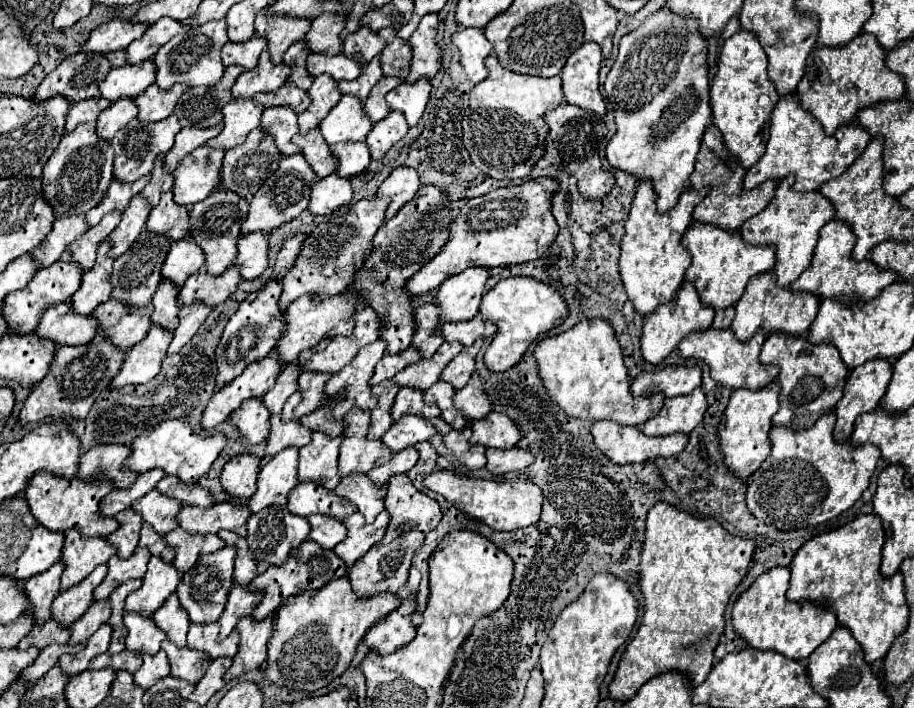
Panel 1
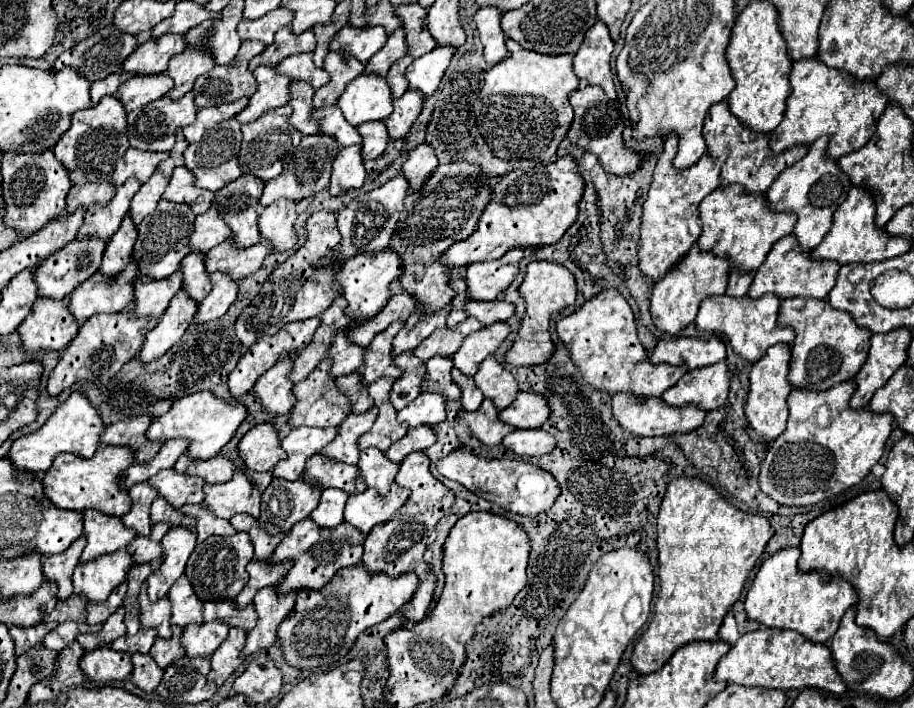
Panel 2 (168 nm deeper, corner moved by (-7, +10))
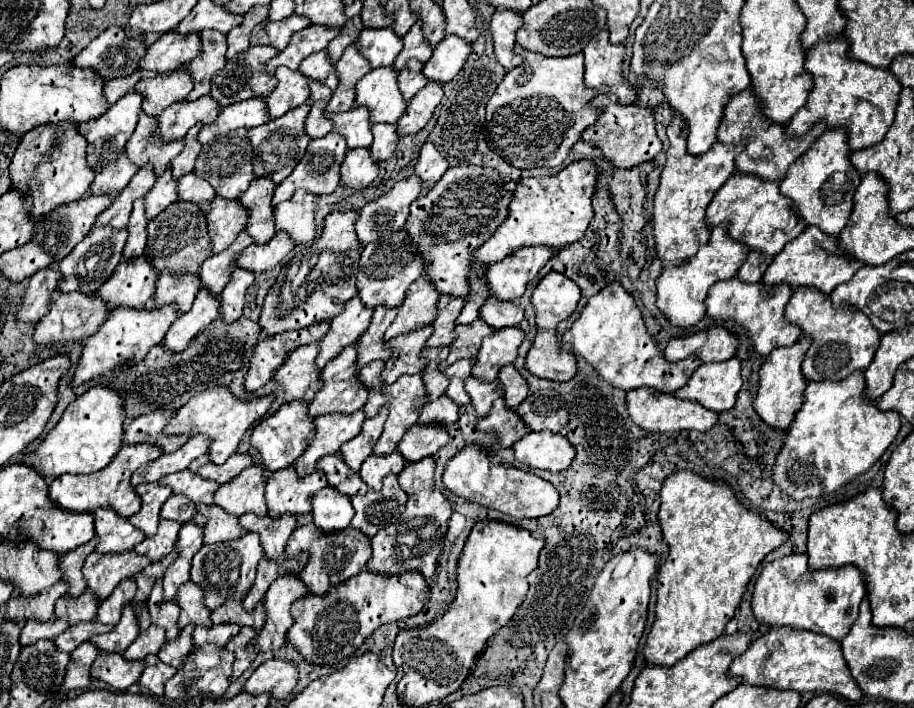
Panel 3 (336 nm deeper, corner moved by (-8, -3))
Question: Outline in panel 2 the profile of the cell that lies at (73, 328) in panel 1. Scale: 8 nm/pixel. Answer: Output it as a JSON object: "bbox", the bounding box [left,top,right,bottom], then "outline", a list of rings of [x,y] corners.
{"bbox":[69,261,137,321],"outline":[[[131,261],[117,277],[107,279],[101,273],[95,273],[93,277],[89,277],[89,281],[85,281],[85,285],[79,285],[71,297],[69,297],[69,311],[73,313],[73,317],[77,321],[87,321],[91,315],[97,313],[119,313],[123,311],[127,305],[133,303],[133,281],[137,277],[137,263]]]}

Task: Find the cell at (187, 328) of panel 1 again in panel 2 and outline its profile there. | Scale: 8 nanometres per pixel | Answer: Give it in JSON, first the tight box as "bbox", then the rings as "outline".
{"bbox":[195,273,239,323],"outline":[[[213,273],[211,275],[211,283],[213,289],[211,293],[201,301],[199,311],[195,315],[195,323],[201,321],[213,321],[219,319],[227,313],[227,309],[233,305],[233,301],[237,299],[237,291],[239,291],[239,283],[231,279],[229,273]]]}

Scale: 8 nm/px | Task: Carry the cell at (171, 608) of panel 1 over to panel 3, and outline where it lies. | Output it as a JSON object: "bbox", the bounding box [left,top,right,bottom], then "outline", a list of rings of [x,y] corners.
{"bbox":[176,582,212,628],"outline":[[[186,582],[186,584],[182,584],[178,588],[176,602],[180,606],[178,628],[184,628],[188,624],[194,624],[194,626],[212,626],[210,610],[204,606],[202,590],[194,582]]]}

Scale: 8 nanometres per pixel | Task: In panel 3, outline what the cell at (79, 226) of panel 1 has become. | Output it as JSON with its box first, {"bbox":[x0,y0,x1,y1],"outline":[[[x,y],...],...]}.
{"bbox":[88,154,138,196],"outline":[[[122,154],[116,162],[108,164],[106,168],[102,168],[100,174],[96,174],[94,182],[88,188],[88,196],[122,192],[136,172],[138,172],[138,168],[134,164],[130,164],[126,154]]]}

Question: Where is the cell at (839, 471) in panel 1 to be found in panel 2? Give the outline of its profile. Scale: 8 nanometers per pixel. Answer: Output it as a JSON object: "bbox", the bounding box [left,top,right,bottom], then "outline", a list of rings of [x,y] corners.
{"bbox":[759,379,893,505],"outline":[[[851,379],[827,391],[793,389],[789,393],[787,429],[769,445],[767,455],[761,463],[759,487],[763,489],[763,493],[767,493],[769,497],[773,497],[777,503],[783,505],[811,505],[857,485],[871,471],[871,467],[883,455],[885,441],[893,431],[893,415],[873,413],[871,409],[851,409],[849,399],[853,391],[855,381]]]}

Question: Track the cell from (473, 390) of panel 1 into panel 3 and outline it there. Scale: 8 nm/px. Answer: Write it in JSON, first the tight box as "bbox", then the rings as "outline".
{"bbox":[498,366,528,410],"outline":[[[504,366],[498,374],[498,380],[502,382],[504,388],[504,400],[506,400],[506,408],[514,410],[518,408],[518,404],[528,396],[528,384],[526,380],[520,376],[520,372],[514,366]]]}

